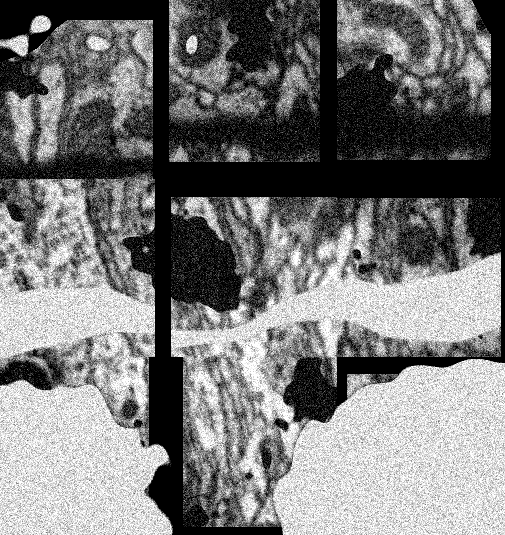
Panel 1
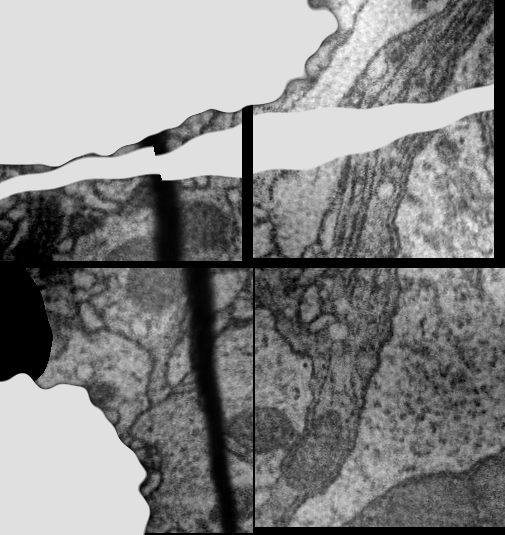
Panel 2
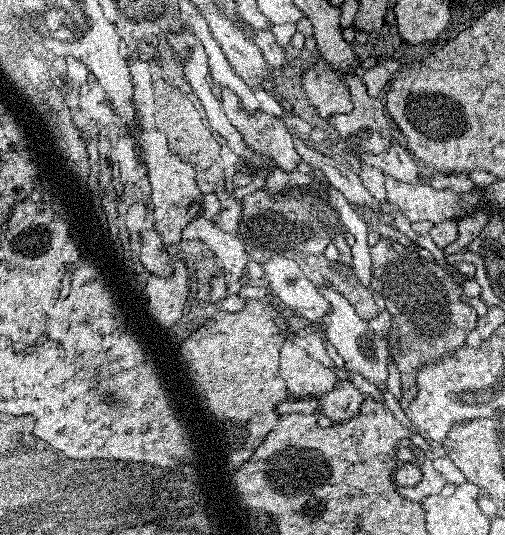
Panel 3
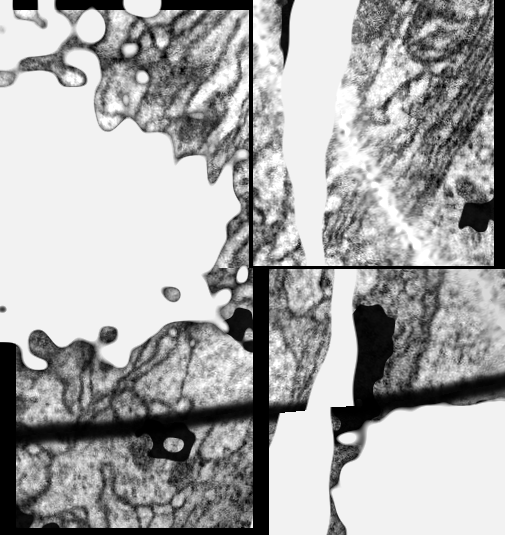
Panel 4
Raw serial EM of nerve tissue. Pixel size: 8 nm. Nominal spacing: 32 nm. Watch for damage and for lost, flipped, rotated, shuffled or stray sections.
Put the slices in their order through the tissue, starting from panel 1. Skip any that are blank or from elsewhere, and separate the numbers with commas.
1, 4, 3, 2

